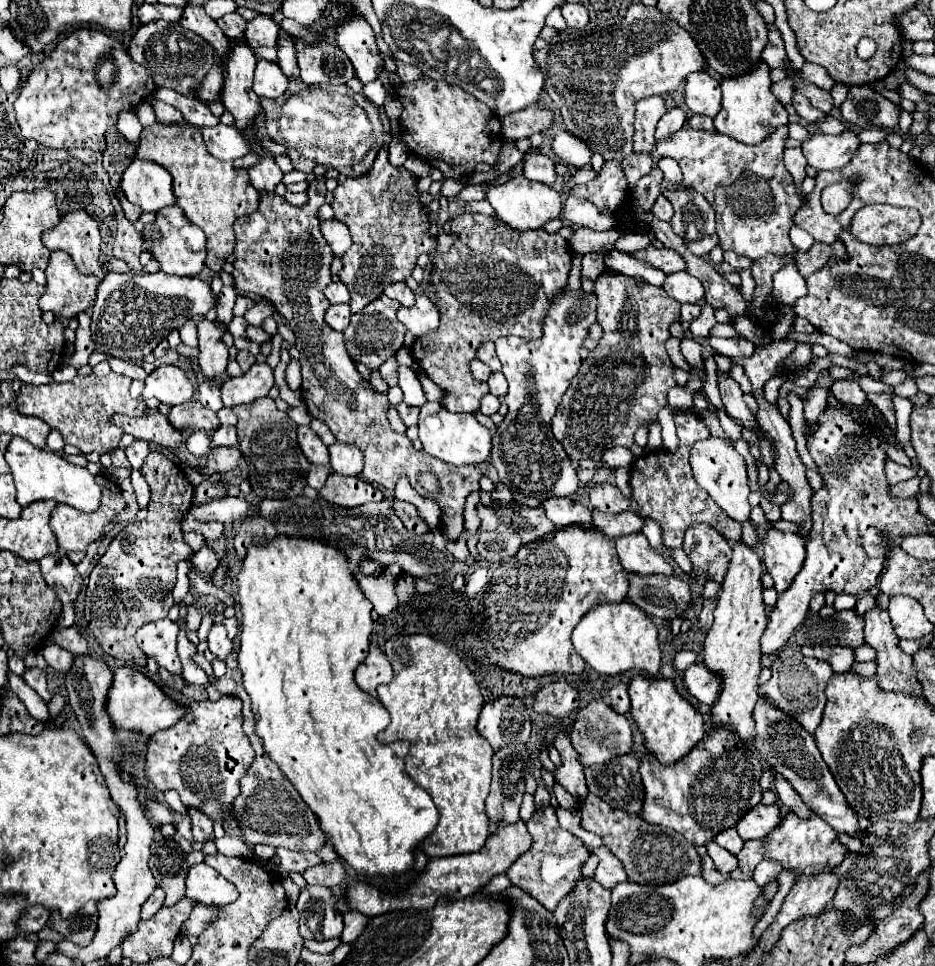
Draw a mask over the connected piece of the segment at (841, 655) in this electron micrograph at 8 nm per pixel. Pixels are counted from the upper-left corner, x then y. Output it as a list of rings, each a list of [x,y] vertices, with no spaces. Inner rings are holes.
[[[818,645],[818,647],[804,647],[804,653],[808,657],[818,657],[822,661],[828,661],[834,669],[834,673],[844,673],[850,671],[854,659],[854,649],[852,647],[840,647],[840,645]]]

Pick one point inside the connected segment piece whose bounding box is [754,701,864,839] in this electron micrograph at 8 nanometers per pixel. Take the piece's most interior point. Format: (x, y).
(779, 740)

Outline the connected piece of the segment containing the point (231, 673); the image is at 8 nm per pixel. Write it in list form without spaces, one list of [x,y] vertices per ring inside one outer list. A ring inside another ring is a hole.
[[[235,650],[230,653],[230,659],[226,659],[226,675],[220,679],[214,679],[214,685],[218,691],[222,691],[224,695],[236,695],[242,699],[244,703],[244,713],[252,713],[250,711],[250,697],[246,695],[244,687],[242,687],[242,673],[238,669],[237,652]]]

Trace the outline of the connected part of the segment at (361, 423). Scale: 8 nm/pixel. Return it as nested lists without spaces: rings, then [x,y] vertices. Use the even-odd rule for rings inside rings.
[[[312,181],[310,183],[310,193],[308,193],[308,203],[302,207],[294,207],[290,205],[284,197],[280,195],[266,195],[266,199],[260,201],[260,207],[246,215],[246,217],[238,217],[238,221],[234,221],[234,235],[236,235],[236,247],[234,247],[234,287],[246,293],[254,293],[258,297],[268,299],[274,309],[284,315],[288,319],[290,329],[296,335],[296,347],[300,351],[300,363],[302,363],[302,393],[304,393],[304,401],[306,407],[310,411],[310,415],[314,419],[324,421],[330,431],[336,435],[336,439],[340,443],[352,443],[358,445],[364,451],[364,471],[362,471],[362,479],[376,485],[376,487],[384,487],[388,491],[392,491],[400,479],[400,475],[408,475],[410,485],[424,495],[430,495],[432,499],[436,499],[436,503],[440,505],[440,509],[450,507],[450,519],[440,519],[440,531],[450,539],[456,541],[462,535],[462,511],[464,511],[464,501],[472,491],[480,491],[480,479],[482,479],[482,471],[478,467],[454,467],[448,463],[442,463],[440,459],[434,459],[430,455],[426,455],[424,451],[416,451],[412,441],[406,435],[398,435],[390,429],[388,425],[388,397],[382,393],[376,393],[370,385],[368,379],[364,379],[358,371],[354,361],[350,359],[346,347],[344,347],[344,335],[338,335],[336,331],[330,331],[326,327],[326,321],[322,319],[322,311],[326,311],[326,307],[330,307],[330,301],[324,297],[324,287],[332,281],[330,279],[330,263],[332,263],[332,249],[326,243],[326,239],[320,233],[320,221],[316,217],[318,207],[324,203],[326,199],[326,185],[324,181]],[[422,471],[430,471],[434,473],[440,483],[442,483],[442,493],[426,493],[420,485],[418,485],[418,473]]]

